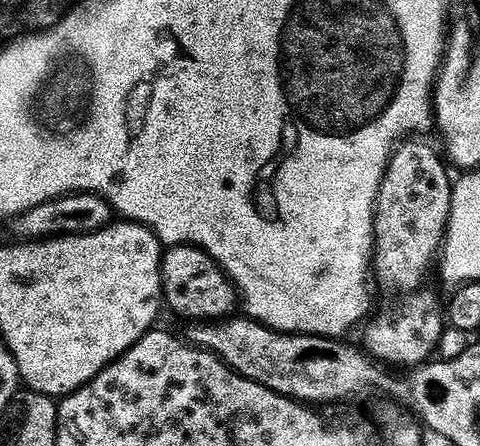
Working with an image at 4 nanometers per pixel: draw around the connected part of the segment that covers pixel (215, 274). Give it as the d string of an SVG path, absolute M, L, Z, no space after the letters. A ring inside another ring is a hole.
M173 245L163 253L163 299L166 308L188 317L191 323L221 321L237 309L237 290L231 278L207 252L194 245Z

